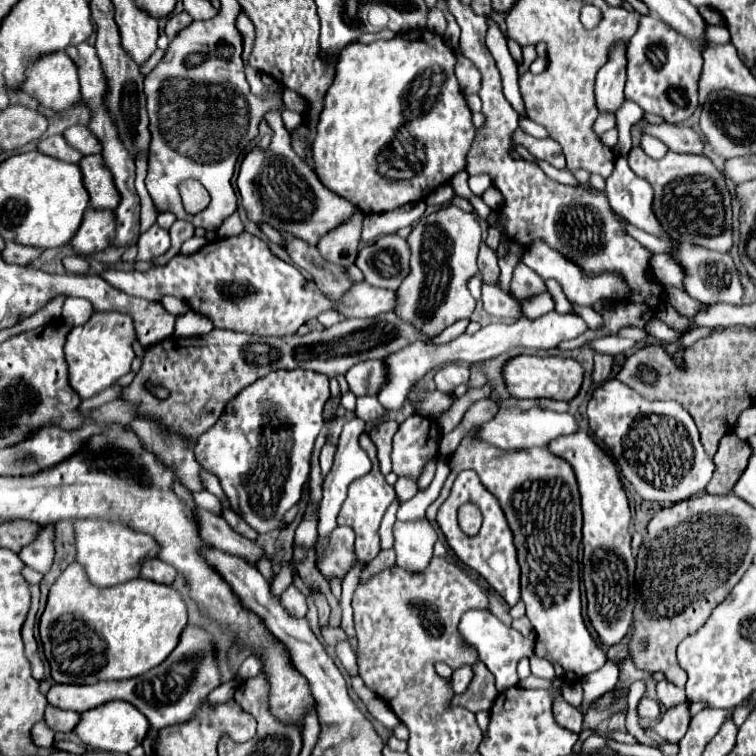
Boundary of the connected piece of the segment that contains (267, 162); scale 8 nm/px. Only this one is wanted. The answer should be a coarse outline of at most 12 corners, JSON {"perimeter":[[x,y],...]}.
{"perimeter":[[278,111],[240,165],[252,223],[316,245],[356,207],[294,153]]}

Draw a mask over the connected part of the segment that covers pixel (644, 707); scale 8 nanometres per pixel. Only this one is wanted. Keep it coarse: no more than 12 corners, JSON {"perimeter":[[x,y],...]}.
{"perimeter":[[643,698],[638,704],[640,718],[658,718],[660,705]]}

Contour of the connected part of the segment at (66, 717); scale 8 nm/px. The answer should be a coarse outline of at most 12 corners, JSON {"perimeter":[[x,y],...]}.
{"perimeter":[[48,705],[44,719],[54,731],[70,733],[80,723],[78,711]]}

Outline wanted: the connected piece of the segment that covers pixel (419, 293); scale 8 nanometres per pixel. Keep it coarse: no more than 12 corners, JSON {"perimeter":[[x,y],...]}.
{"perimeter":[[456,205],[408,235],[398,315],[422,331],[470,317],[480,225]]}

